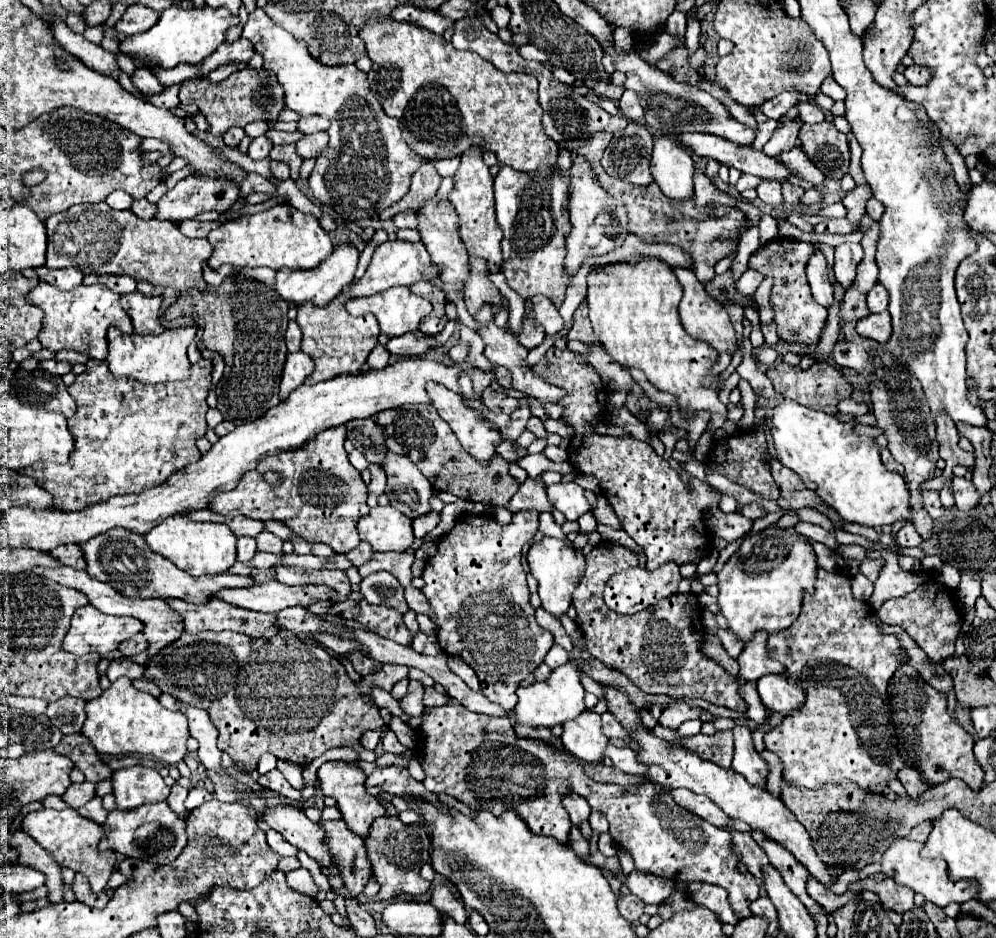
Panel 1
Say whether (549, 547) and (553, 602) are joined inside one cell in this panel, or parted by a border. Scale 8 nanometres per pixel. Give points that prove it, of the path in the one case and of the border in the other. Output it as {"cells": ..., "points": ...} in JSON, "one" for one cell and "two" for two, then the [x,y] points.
{"cells":"one","points":[[547,574]]}

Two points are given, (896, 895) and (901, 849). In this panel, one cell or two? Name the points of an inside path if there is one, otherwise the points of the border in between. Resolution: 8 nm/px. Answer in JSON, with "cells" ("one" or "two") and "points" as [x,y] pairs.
{"cells":"two","points":[[849,891],[851,883],[863,880],[877,873],[883,873],[883,875],[889,876],[894,880],[896,884],[907,886],[914,890],[915,893]]}

